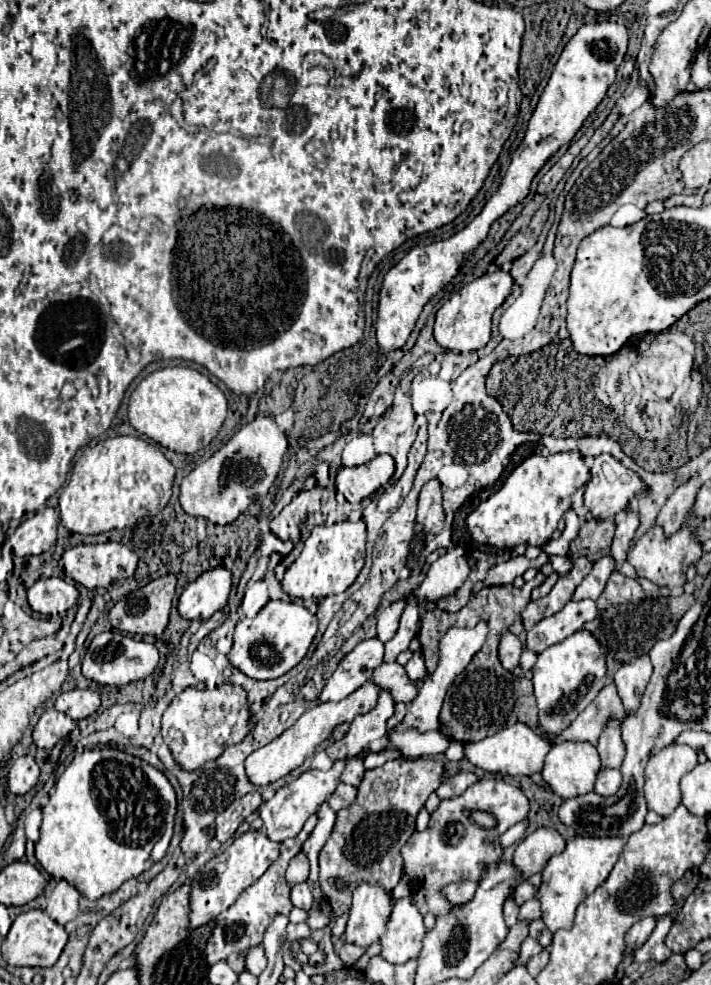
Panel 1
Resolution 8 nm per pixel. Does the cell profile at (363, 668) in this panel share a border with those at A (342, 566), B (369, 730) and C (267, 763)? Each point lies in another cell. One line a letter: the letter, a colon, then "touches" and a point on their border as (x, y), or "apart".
A: apart
B: apart
C: touches (346, 695)

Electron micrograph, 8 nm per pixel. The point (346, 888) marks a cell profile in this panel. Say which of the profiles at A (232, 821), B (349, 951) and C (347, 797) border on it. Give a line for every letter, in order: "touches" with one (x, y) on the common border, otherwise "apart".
A: apart
B: apart
C: touches (350, 803)

